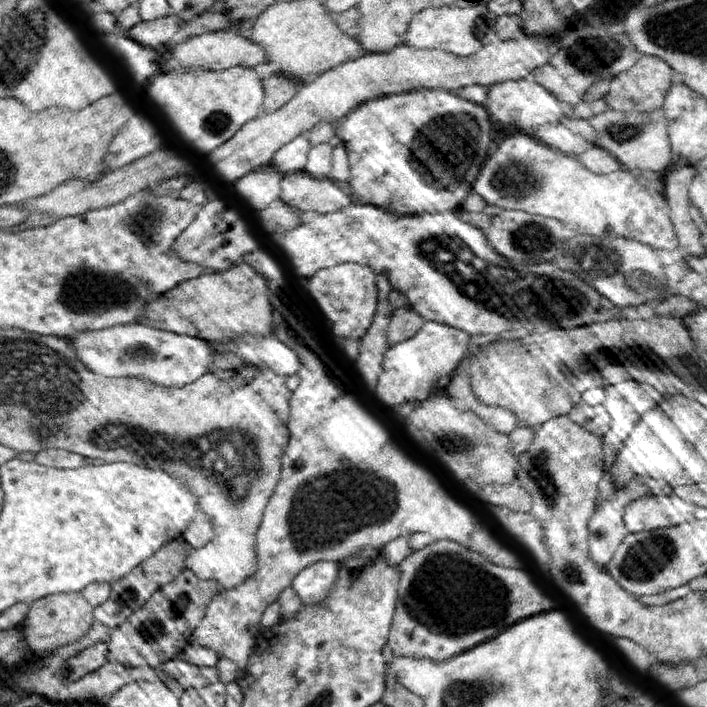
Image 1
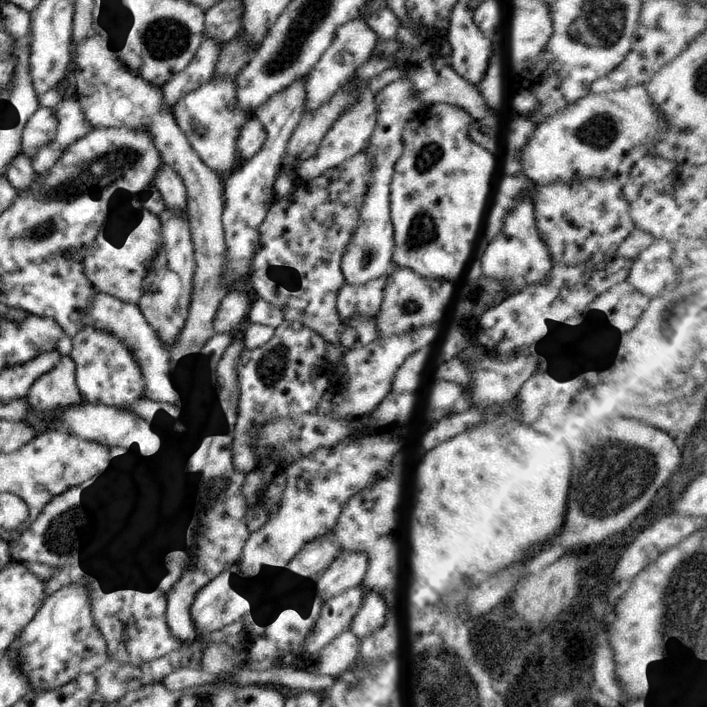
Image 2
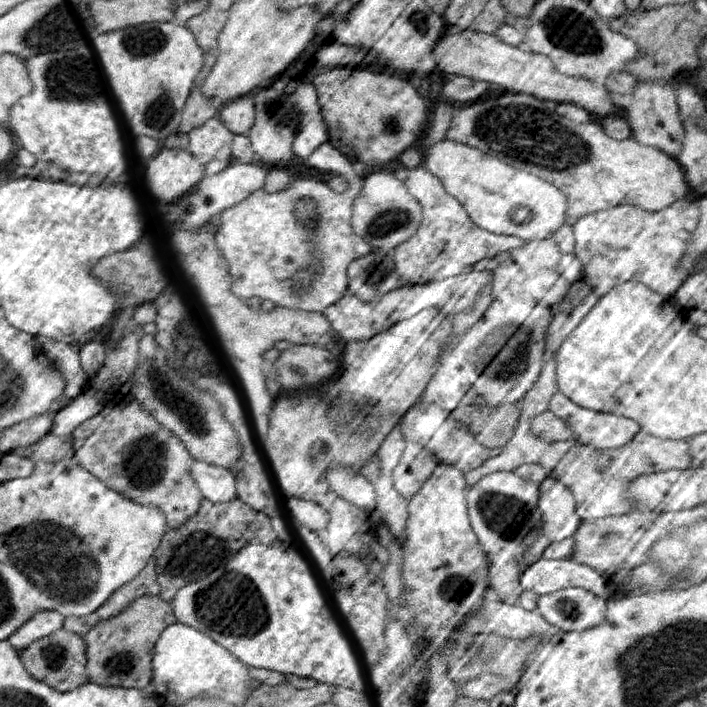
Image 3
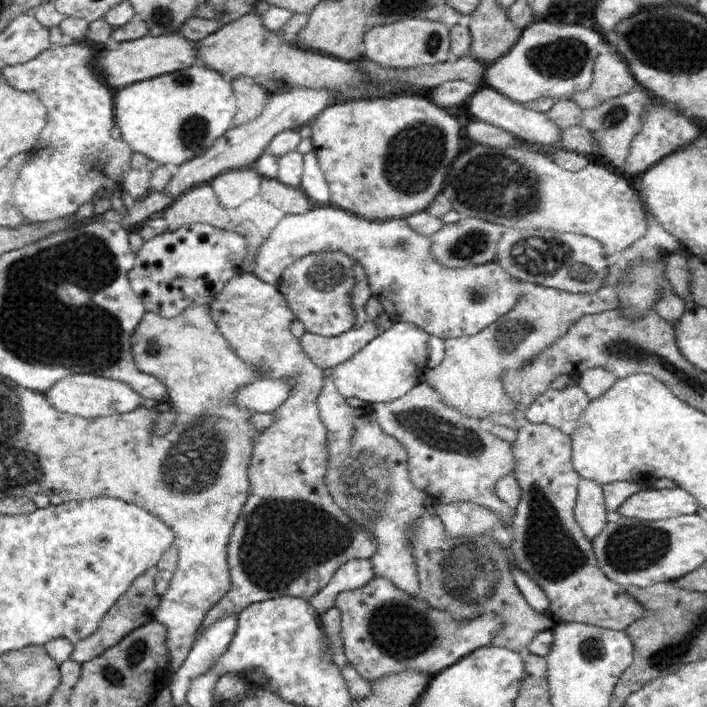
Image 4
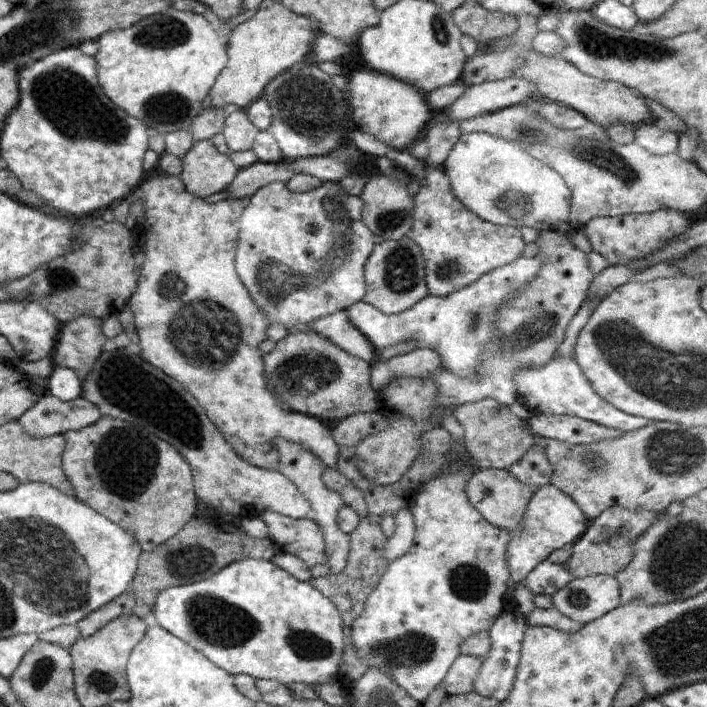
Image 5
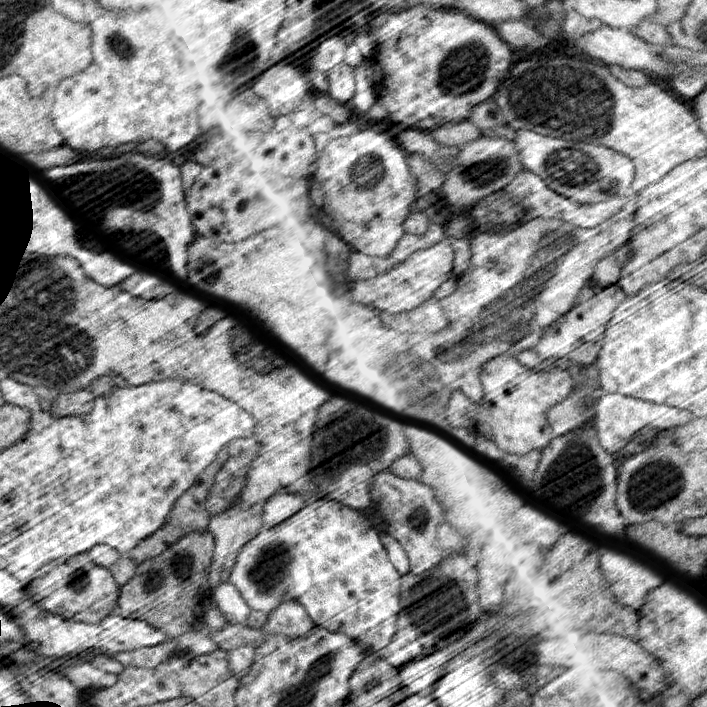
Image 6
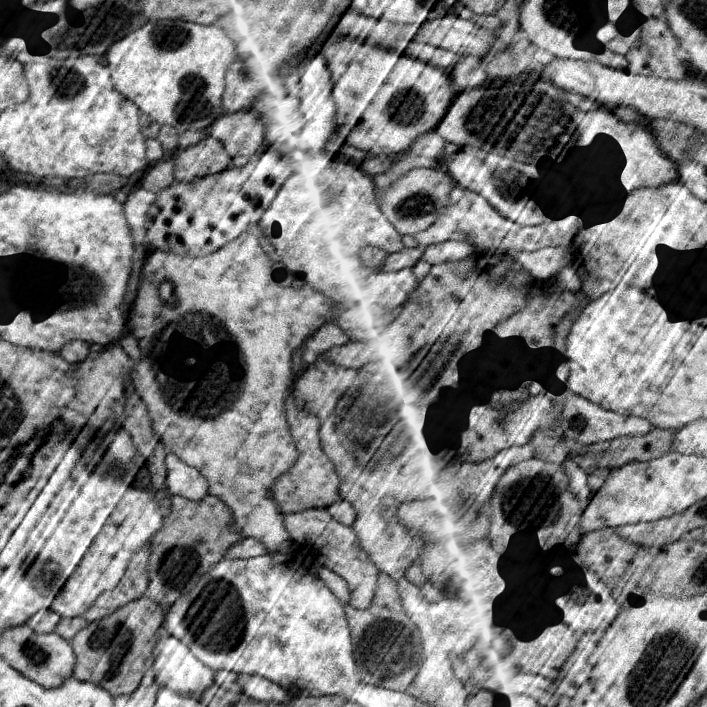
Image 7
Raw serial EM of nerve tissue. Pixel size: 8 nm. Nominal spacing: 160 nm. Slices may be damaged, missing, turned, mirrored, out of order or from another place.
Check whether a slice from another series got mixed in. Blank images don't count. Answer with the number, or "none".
2

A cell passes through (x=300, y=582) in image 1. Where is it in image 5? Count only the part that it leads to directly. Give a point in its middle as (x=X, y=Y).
(x=254, y=619)

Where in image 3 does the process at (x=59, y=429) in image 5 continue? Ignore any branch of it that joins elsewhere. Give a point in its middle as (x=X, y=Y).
(x=36, y=429)

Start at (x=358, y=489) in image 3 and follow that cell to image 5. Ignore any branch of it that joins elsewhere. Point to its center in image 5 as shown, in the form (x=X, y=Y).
(x=196, y=322)

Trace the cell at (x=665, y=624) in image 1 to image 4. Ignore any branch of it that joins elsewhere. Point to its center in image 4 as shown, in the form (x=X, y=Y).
(x=547, y=542)

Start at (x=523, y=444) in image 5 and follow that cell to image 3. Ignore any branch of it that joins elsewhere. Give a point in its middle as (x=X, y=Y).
(x=492, y=426)

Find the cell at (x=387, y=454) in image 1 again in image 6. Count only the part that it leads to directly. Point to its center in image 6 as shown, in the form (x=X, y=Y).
(x=358, y=435)

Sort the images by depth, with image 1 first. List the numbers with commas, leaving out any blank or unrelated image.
1, 4, 6, 7, 3, 5

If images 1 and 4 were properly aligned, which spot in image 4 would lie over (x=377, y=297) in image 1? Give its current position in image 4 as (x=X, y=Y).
(x=352, y=300)

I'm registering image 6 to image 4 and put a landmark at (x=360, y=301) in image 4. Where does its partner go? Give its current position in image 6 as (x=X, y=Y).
(x=402, y=213)

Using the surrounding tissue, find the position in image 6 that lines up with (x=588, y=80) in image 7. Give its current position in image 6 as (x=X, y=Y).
(x=642, y=57)

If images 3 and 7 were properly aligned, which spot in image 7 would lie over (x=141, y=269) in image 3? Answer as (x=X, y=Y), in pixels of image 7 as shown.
(x=109, y=289)

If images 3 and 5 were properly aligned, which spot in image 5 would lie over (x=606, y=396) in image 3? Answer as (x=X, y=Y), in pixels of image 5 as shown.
(x=616, y=392)

